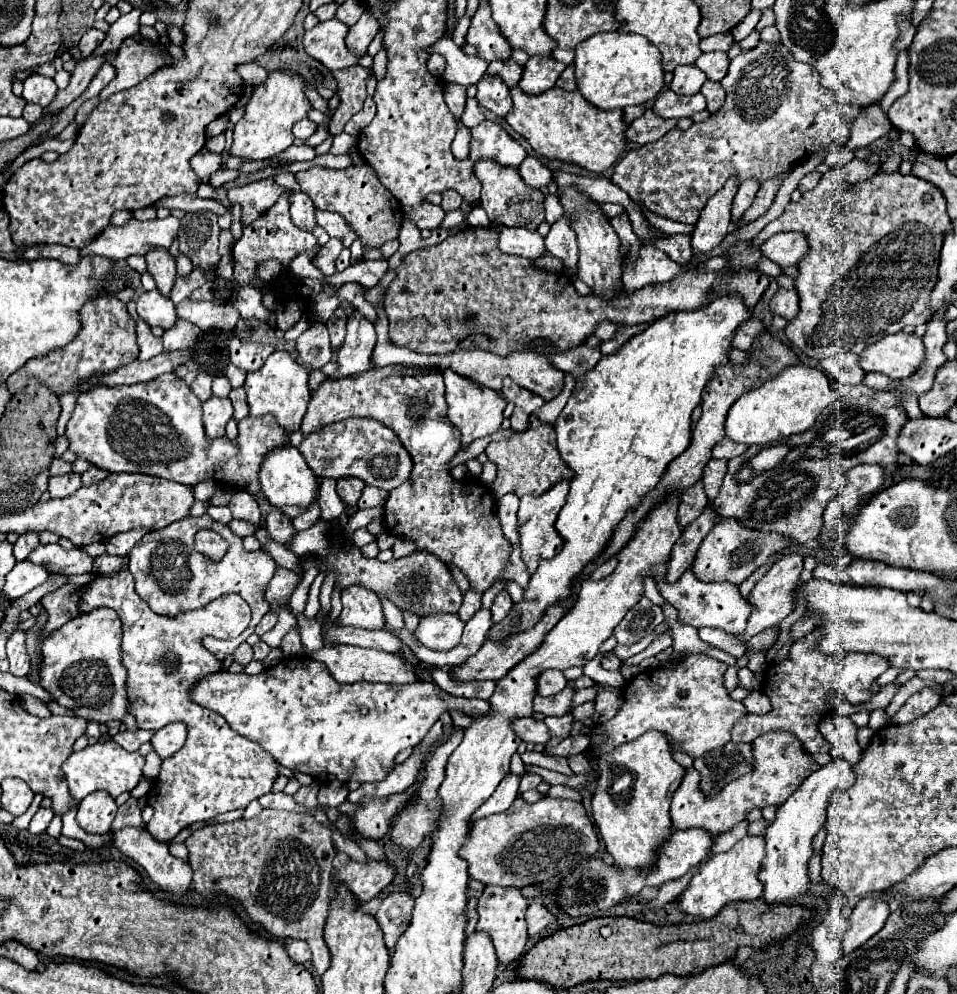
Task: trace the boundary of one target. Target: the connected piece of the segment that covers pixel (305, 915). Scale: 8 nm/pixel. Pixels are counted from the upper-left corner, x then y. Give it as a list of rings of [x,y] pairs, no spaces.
[[[264,809],[256,818],[252,820],[246,820],[246,818],[240,818],[240,820],[234,820],[234,822],[224,822],[224,824],[214,824],[214,826],[206,826],[206,828],[200,828],[200,830],[194,830],[192,836],[186,840],[186,846],[188,846],[188,860],[190,860],[190,866],[194,870],[194,890],[200,892],[202,896],[206,898],[214,898],[214,896],[228,896],[228,898],[234,898],[238,900],[244,910],[248,912],[250,920],[260,924],[268,934],[276,936],[276,938],[296,938],[296,940],[306,940],[310,950],[312,950],[312,966],[318,974],[324,974],[330,966],[330,954],[328,954],[328,948],[324,944],[324,938],[322,938],[322,932],[324,932],[324,922],[328,918],[328,910],[330,910],[330,902],[332,902],[332,896],[330,892],[334,890],[332,888],[332,858],[336,854],[334,850],[334,844],[332,844],[332,830],[320,822],[316,822],[316,818],[312,814],[289,812],[284,810]]]

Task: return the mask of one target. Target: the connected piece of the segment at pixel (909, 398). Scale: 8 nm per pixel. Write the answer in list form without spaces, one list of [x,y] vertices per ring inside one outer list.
[[[898,392],[898,398],[902,398],[902,404],[904,404],[904,410],[906,410],[908,418],[920,418],[922,416],[922,412],[918,408],[918,400],[916,400],[914,394],[902,394],[902,392]]]

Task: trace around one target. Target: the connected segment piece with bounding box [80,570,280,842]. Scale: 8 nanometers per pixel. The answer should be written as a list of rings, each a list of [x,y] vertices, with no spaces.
[[[122,570],[114,578],[96,576],[92,580],[90,590],[80,600],[82,612],[90,612],[100,606],[108,606],[116,610],[116,614],[122,620],[122,630],[124,630],[122,664],[128,670],[128,678],[126,678],[128,706],[138,728],[160,730],[170,722],[182,722],[188,728],[188,740],[176,754],[163,760],[160,774],[152,784],[152,796],[150,792],[146,796],[148,804],[154,808],[154,816],[146,824],[146,830],[152,834],[152,838],[158,842],[170,842],[174,836],[180,834],[182,828],[192,826],[194,822],[210,820],[218,814],[224,814],[236,808],[246,808],[252,800],[268,794],[272,790],[274,780],[280,776],[280,766],[274,760],[274,756],[268,754],[262,746],[258,746],[258,742],[252,742],[250,738],[234,732],[220,714],[190,700],[190,690],[200,678],[222,670],[222,662],[218,662],[218,658],[214,658],[214,654],[210,654],[202,646],[202,638],[208,634],[214,634],[214,636],[242,634],[250,624],[250,608],[246,606],[246,602],[238,598],[238,594],[226,594],[222,598],[216,598],[202,610],[182,612],[178,616],[158,616],[150,610],[150,606],[146,606],[146,602],[138,598],[134,590],[134,578],[130,578],[130,572]]]

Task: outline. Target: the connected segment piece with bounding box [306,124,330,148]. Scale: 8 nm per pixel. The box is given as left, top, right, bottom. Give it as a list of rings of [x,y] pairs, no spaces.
[[[318,124],[318,130],[306,140],[306,144],[315,148],[329,137],[328,128],[324,124]]]

